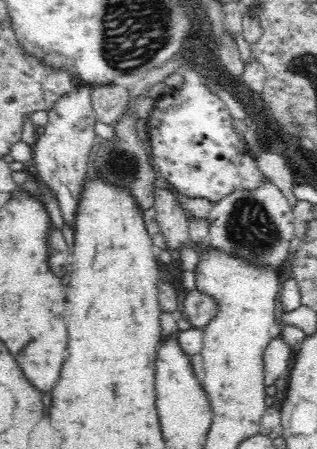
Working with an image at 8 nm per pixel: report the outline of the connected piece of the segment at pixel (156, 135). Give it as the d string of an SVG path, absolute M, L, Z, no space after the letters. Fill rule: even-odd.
M183 69L182 86L174 88L168 96L164 96L156 110L153 110L148 119L150 126L150 142L152 142L153 166L164 182L168 182L176 192L190 198L204 198L210 202L218 202L231 192L237 190L254 190L262 186L266 179L262 171L254 166L253 158L246 152L246 144L236 136L231 123L231 114L224 102L208 88L204 88L200 80L194 80L196 75L192 69Z

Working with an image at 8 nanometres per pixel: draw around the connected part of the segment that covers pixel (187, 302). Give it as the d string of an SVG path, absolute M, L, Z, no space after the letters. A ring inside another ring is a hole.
M198 288L184 294L180 311L184 314L183 317L197 329L205 327L218 314L216 301Z

